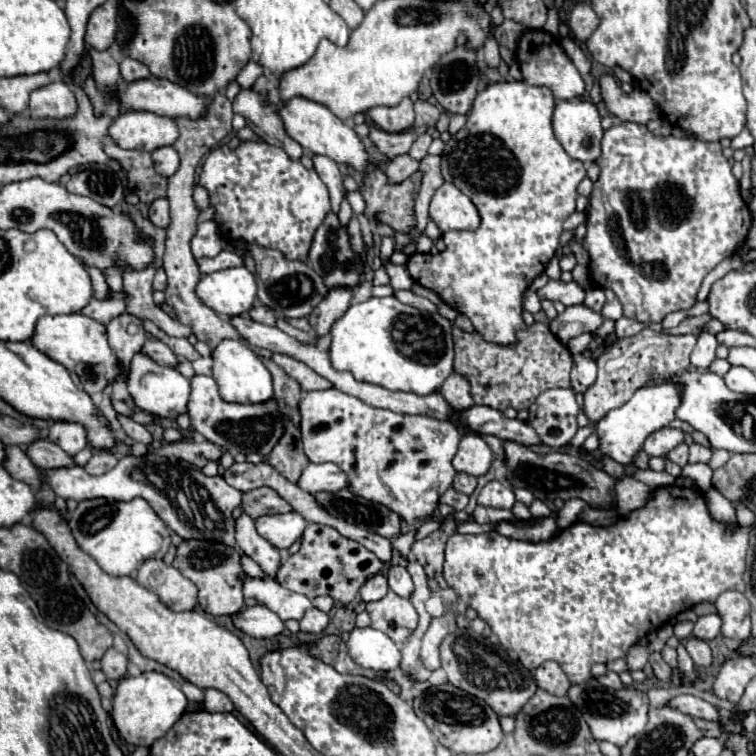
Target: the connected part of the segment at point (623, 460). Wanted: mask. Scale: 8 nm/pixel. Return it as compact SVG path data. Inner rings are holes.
M656 382L650 386L638 388L624 406L610 410L596 424L596 432L600 434L600 452L610 456L616 462L628 466L632 462L632 458L636 456L636 452L642 450L644 440L652 432L668 426L676 418L674 410L678 408L680 398L682 398L682 386L674 386L674 382Z

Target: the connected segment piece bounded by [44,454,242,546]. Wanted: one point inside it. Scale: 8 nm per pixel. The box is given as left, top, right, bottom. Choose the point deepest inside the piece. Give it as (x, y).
(197, 507)

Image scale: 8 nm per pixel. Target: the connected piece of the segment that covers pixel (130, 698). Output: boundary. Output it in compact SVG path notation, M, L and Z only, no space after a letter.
M144 672L136 678L132 676L122 678L112 698L112 704L114 704L112 718L120 736L134 746L152 746L152 742L162 738L184 714L188 700L180 686L166 674Z

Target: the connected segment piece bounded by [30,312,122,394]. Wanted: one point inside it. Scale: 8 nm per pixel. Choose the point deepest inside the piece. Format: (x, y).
(79, 343)

